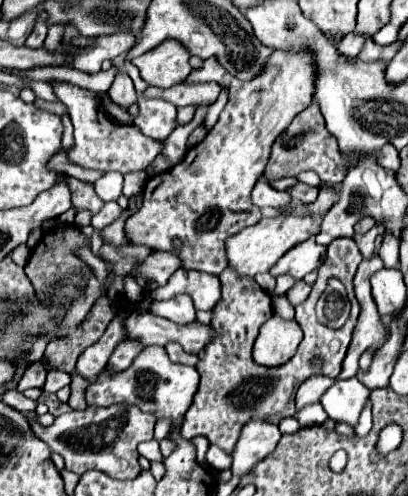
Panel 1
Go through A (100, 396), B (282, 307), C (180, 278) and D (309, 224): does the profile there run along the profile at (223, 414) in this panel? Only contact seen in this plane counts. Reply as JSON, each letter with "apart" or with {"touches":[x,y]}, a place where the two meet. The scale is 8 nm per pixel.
{"A":{"touches":[193,396]},"B":{"touches":[271,304]},"C":{"touches":[220,292]},"D":{"touches":[238,273]}}

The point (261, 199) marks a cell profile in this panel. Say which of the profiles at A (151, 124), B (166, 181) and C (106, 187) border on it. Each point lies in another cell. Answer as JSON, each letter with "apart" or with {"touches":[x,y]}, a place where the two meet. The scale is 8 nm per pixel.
{"A":"apart","B":{"touches":[252,192]},"C":"apart"}

